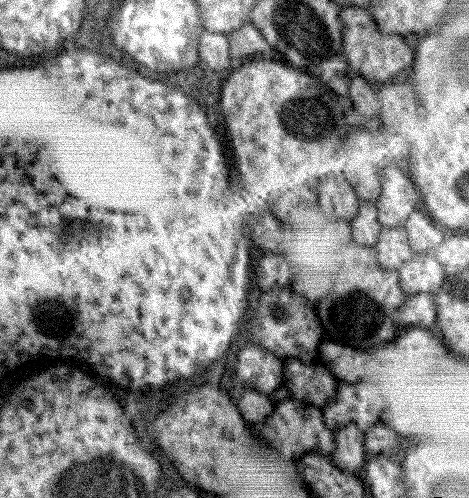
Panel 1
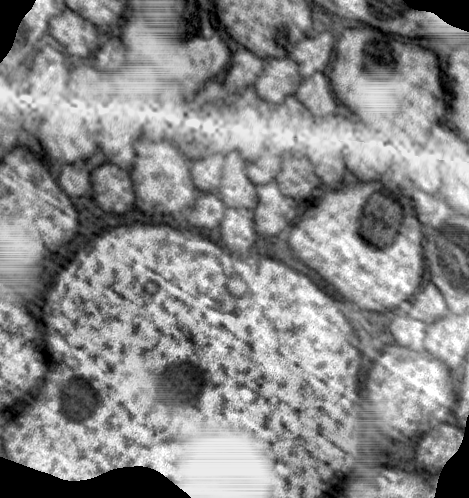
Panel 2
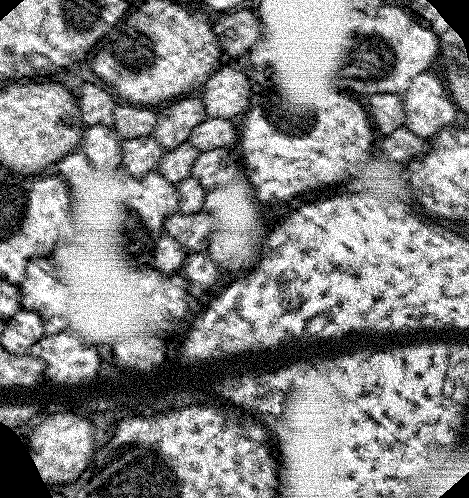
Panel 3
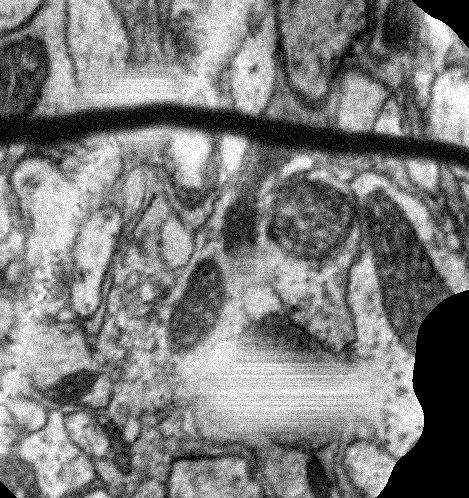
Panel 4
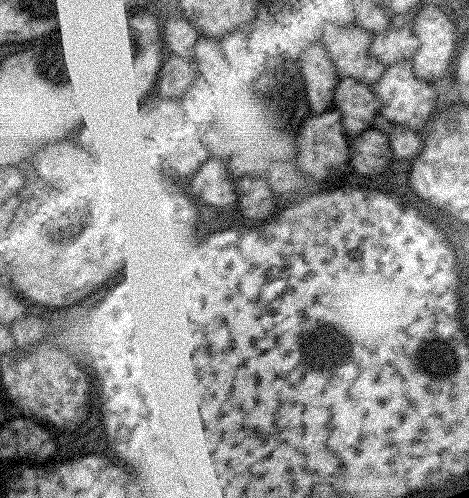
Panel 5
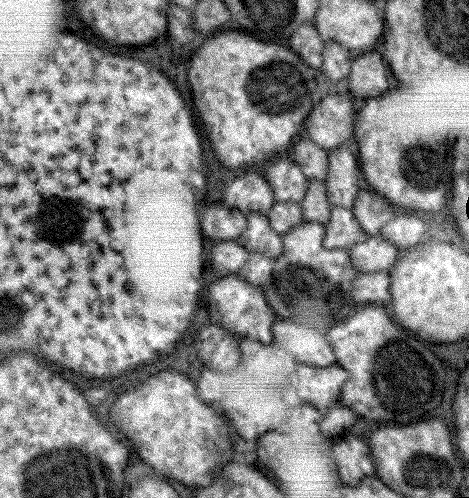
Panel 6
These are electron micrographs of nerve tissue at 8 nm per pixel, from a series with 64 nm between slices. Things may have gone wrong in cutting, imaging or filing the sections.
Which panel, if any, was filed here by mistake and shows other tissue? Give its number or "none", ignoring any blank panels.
4

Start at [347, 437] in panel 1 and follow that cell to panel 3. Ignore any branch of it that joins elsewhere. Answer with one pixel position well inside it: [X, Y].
[24, 329]

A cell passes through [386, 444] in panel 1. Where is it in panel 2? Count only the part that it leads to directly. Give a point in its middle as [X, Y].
[111, 55]

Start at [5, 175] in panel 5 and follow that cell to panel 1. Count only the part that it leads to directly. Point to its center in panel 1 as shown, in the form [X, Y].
[362, 96]

